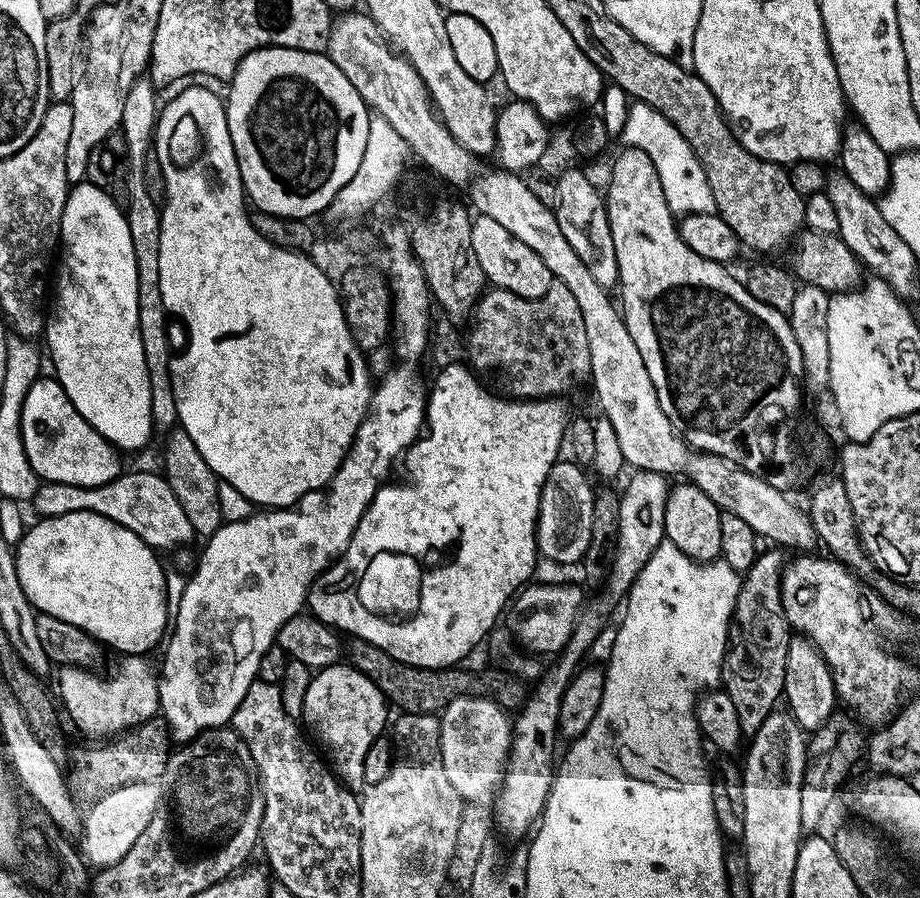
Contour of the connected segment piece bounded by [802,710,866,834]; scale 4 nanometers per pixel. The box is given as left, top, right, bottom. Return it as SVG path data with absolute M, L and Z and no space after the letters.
M837 710L832 713L831 718L821 726L819 731L811 733L808 740L808 761L806 762L804 781L802 782L802 826L805 833L812 834L819 829L816 827L823 822L824 815L831 810L832 803L836 800L836 791L839 790L840 783L847 778L848 771L851 770L856 759L859 756L861 759L862 753L866 748L866 736L865 733L860 733L859 727L861 728L861 725L851 715Z

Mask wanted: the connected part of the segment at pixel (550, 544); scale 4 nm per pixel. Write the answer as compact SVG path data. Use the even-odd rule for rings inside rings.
M564 459L553 466L542 486L536 519L536 546L543 559L545 556L556 564L579 565L586 554L586 546L590 546L590 526L594 522L594 487L581 465Z

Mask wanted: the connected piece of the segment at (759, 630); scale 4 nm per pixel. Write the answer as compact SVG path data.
M761 551L754 566L743 573L732 623L728 626L728 649L724 651L722 691L730 694L730 702L734 702L738 726L742 726L745 738L752 737L771 712L777 711L776 703L781 703L786 654L794 638L794 629L786 618L780 597L780 575L784 573L786 556L783 551L772 551L776 552Z

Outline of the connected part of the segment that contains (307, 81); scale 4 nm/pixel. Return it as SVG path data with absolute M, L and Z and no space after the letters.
M259 48L236 67L227 85L226 111L230 142L238 162L247 199L262 212L286 218L313 218L354 178L362 154L370 109L350 86L350 78L324 52L303 52L293 48Z

